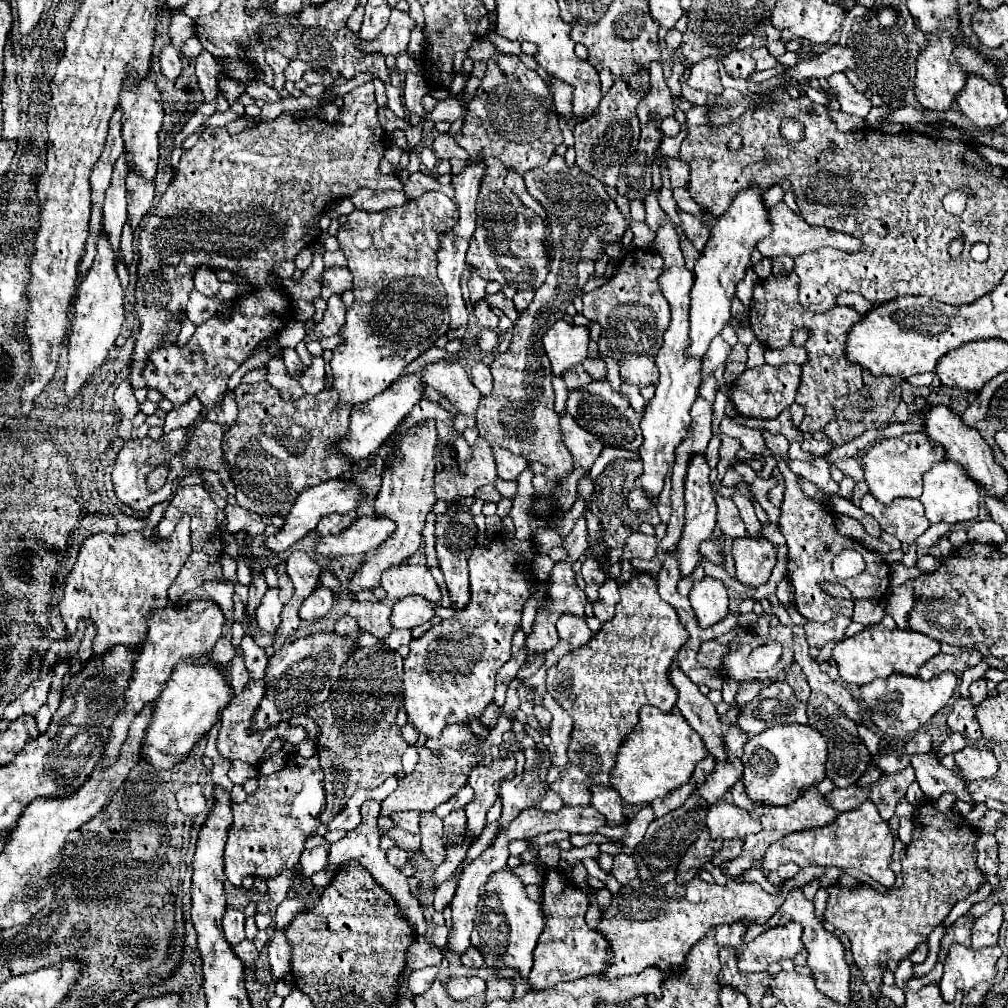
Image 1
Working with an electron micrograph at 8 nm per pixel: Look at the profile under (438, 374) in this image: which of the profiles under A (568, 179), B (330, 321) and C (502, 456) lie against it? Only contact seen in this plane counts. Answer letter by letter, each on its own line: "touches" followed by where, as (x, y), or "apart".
A: touches (478, 405)
B: apart
C: apart

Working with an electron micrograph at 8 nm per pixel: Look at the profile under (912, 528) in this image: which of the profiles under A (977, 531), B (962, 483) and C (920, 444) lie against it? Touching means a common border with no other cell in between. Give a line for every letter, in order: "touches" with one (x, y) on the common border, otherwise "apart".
A: apart
B: touches (924, 511)
C: touches (892, 501)

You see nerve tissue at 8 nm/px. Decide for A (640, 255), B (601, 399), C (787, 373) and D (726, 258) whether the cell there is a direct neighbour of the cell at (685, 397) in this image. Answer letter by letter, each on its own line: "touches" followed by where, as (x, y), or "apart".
A: touches (669, 309)
B: touches (641, 433)
C: apart
D: touches (689, 322)

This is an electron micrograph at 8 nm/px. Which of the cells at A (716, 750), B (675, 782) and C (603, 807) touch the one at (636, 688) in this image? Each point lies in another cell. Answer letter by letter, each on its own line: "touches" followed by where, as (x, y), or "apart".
A: touches (671, 685)
B: touches (633, 731)
C: touches (591, 792)

